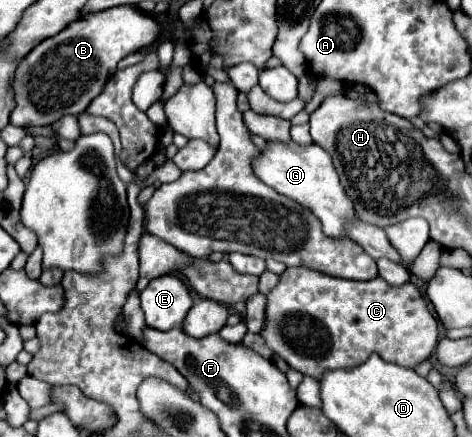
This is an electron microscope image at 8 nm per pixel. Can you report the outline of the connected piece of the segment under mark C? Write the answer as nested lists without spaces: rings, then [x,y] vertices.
[[[289,267],[283,271],[281,281],[275,285],[275,289],[267,295],[267,319],[261,335],[265,343],[293,369],[319,381],[325,371],[357,367],[365,363],[371,353],[377,353],[383,361],[415,369],[435,351],[439,329],[435,317],[427,309],[425,299],[413,283],[391,287],[381,277],[371,281],[349,281],[329,277],[305,267]]]

